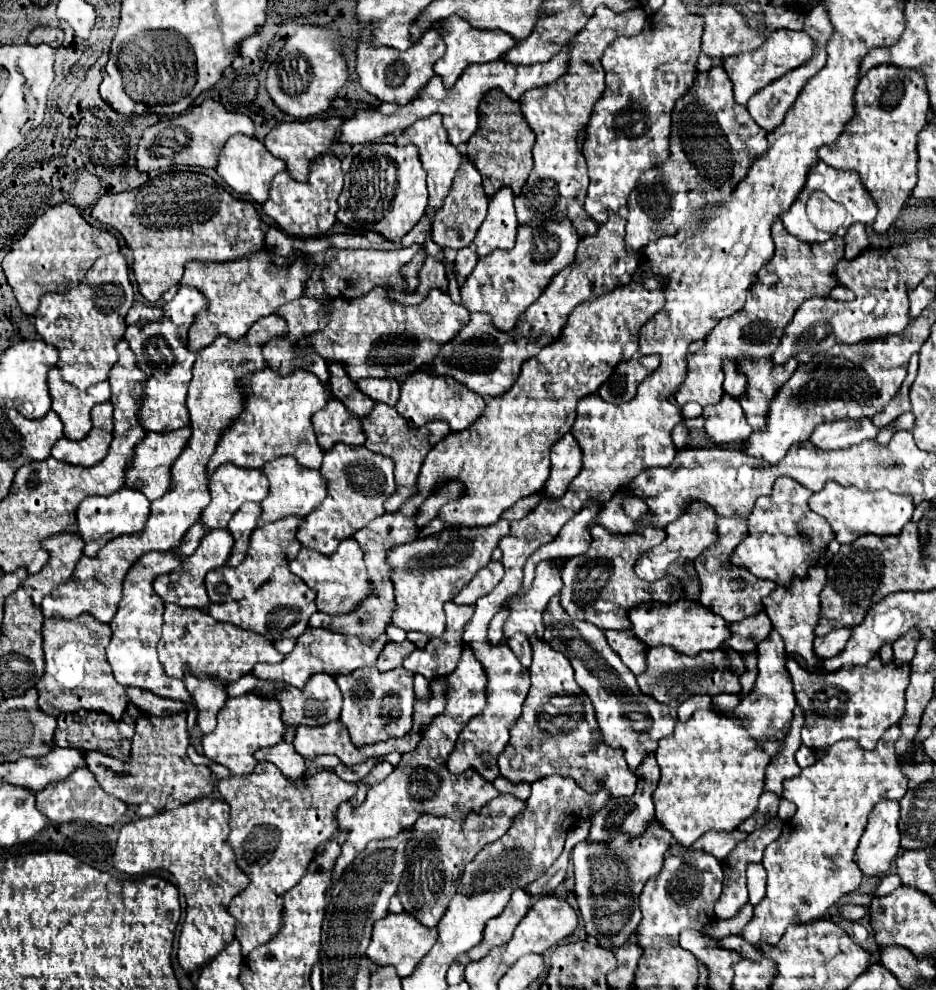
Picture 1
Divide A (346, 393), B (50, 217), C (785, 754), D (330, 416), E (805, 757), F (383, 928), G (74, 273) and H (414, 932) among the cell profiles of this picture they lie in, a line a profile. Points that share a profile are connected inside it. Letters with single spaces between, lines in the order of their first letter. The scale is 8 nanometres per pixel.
A
B G
C
D
E
F H

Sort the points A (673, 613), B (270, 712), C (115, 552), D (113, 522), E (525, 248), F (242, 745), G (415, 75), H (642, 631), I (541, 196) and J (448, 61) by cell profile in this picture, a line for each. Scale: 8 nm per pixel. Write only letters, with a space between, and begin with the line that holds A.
A H
B F
C
D
E
G
I
J

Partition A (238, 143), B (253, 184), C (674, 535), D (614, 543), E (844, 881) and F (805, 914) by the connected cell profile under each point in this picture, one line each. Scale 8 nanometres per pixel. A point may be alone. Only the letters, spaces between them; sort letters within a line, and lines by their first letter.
A B
C
D
E F

